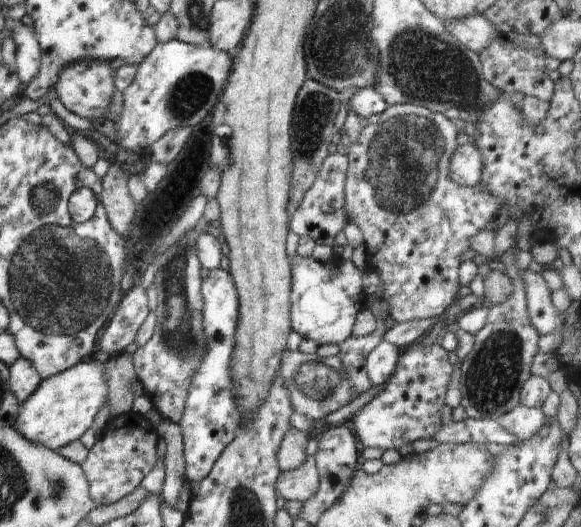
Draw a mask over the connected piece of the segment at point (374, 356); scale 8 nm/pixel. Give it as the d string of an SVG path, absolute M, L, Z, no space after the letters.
M383 339L377 344L377 347L371 350L365 360L365 371L372 385L378 389L385 386L395 371L402 351Z

